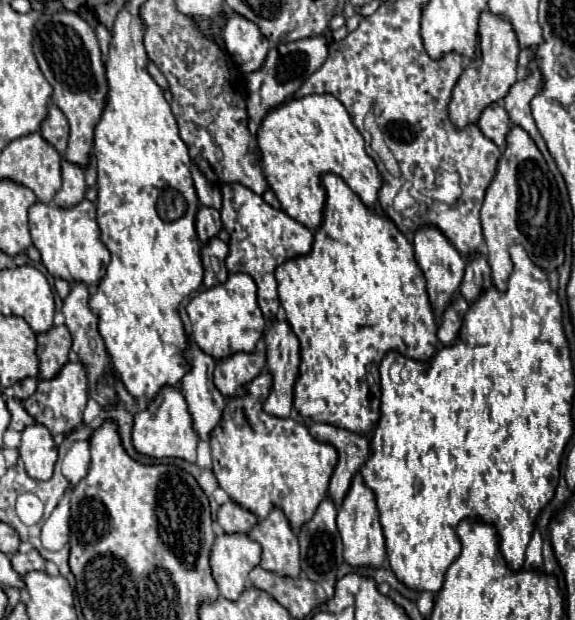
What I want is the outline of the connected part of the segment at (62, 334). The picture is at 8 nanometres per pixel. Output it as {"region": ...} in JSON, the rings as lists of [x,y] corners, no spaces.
{"region":[[[51,326],[47,332],[37,334],[37,356],[39,356],[39,380],[53,378],[57,370],[69,360],[71,334],[65,326]]]}

